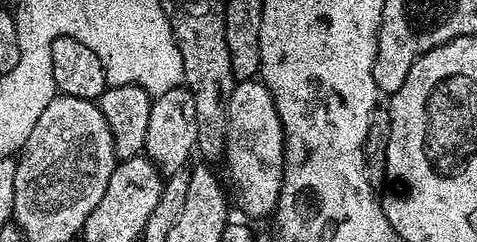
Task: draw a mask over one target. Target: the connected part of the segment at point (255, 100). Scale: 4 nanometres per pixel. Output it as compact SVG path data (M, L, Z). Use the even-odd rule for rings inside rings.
M256 78L237 81L234 92L230 92L228 139L222 166L228 169L235 205L240 205L245 219L264 218L267 214L269 217L275 211L284 179L284 129L270 92Z

